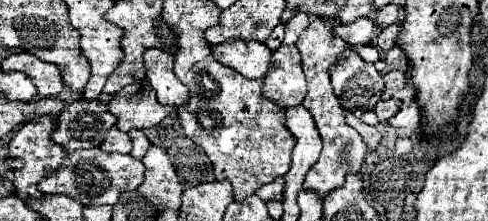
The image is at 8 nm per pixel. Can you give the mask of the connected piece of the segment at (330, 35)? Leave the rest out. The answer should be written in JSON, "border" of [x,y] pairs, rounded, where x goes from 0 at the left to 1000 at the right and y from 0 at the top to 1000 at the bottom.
{"border":[[[643,81],[637,86],[629,140],[613,167],[613,231],[617,231],[621,321],[629,339],[629,394],[633,394],[621,475],[641,511],[645,566],[650,566],[654,611],[662,629],[658,710],[637,756],[637,774],[629,774],[621,846],[637,846],[641,864],[654,864],[658,891],[670,882],[674,864],[682,864],[686,846],[699,846],[707,828],[711,783],[736,774],[740,747],[744,747],[744,719],[748,719],[748,683],[752,683],[752,665],[744,656],[736,602],[707,557],[703,484],[695,475],[695,448],[691,448],[691,430],[682,421],[682,394],[678,394],[674,312],[686,303],[695,285],[695,249],[703,249],[719,213],[682,149],[682,131],[691,113],[699,113],[695,86],[676,100],[658,81]]]}

